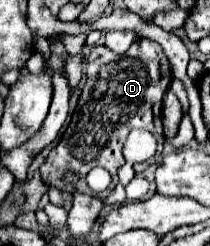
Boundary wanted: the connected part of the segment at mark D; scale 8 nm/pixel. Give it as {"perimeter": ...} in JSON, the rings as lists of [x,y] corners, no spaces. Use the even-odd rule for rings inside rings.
{"perimeter":[[[139,38],[131,48],[119,56],[107,46],[97,46],[87,58],[87,82],[81,92],[77,110],[65,130],[61,142],[49,152],[47,160],[41,166],[41,178],[59,190],[83,190],[97,198],[107,198],[107,194],[117,186],[117,170],[125,164],[122,149],[125,138],[133,128],[147,128],[157,138],[157,152],[163,150],[163,126],[161,126],[161,106],[163,96],[171,84],[171,66],[161,46],[149,38]],[[101,166],[111,174],[111,184],[105,192],[95,194],[85,182],[85,176],[91,168]],[[67,172],[77,172],[79,180],[67,184],[63,176]]]}

